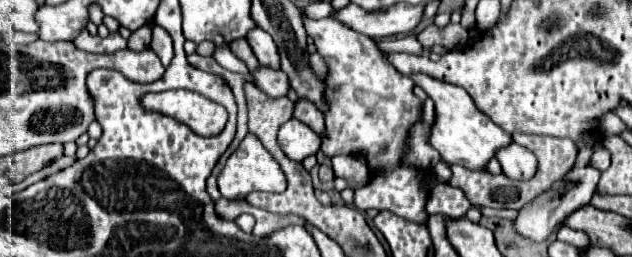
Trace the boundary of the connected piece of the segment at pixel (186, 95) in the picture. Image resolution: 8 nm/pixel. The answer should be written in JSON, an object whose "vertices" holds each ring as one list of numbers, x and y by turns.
{"vertices":[[189,90,145,94,145,108,177,118,179,122,191,126,193,132,203,136,213,136,221,132,227,122,227,112,223,106]]}

